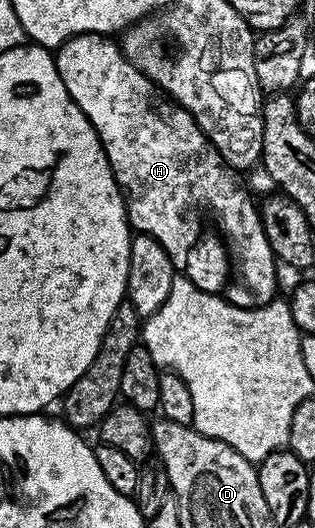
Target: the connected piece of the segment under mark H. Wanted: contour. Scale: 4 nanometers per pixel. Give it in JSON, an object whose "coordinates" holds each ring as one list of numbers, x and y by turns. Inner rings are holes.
{"coordinates":[[87,32,81,36,72,36,70,39,65,40,59,48,55,49,54,55,56,57,56,65,58,66,58,74,70,94,70,98,74,98,74,102,82,110,82,114,86,114,86,118,94,126,94,130,102,142,104,153,110,162,110,170,120,184,120,190,124,194,129,227,141,235,154,237,166,252,170,254,177,271,184,272,184,269,188,270,186,272,187,279,191,280,192,284,198,286,203,292,221,295,225,300,238,305,240,308,261,308,274,300,278,294,278,262,263,231,261,213,257,203,254,204,253,200,255,201,255,199,251,191,245,186,241,173,237,169,230,167,229,164,224,163,223,158,220,156,220,151,208,141,208,135,200,129,196,119,187,110,181,108,179,104,158,94,158,89,152,83,152,80,139,72,124,57,124,52,121,50,119,43,107,35,98,32]]}

